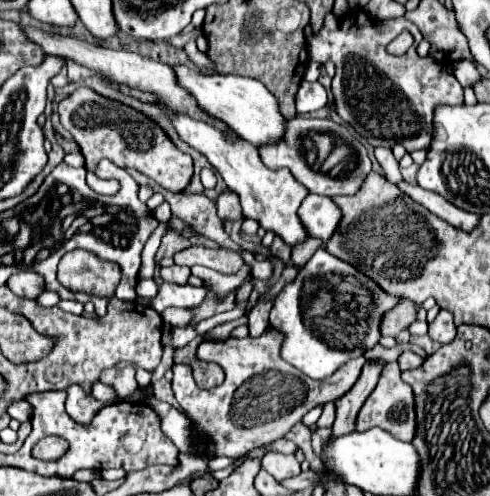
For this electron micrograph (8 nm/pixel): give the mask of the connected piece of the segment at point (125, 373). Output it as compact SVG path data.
M127 366L127 368L123 368L123 370L115 370L115 368L105 370L105 372L101 374L101 382L107 384L107 386L111 386L111 388L115 390L115 396L117 396L117 398L125 398L125 396L133 394L135 388L137 388L135 368L133 368L133 366Z

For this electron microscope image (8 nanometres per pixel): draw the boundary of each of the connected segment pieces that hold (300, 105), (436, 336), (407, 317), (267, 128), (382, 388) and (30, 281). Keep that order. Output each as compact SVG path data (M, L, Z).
M301 82L297 92L297 114L307 114L325 108L325 88L319 82Z
M441 310L437 318L429 324L429 336L441 344L449 344L455 338L455 324L453 314L447 310Z
M399 302L397 306L393 306L389 312L383 314L381 318L381 336L395 336L399 334L403 328L407 328L411 322L415 322L417 316L417 306L413 306L413 302Z
M175 64L171 68L175 72L177 84L197 100L197 106L205 114L221 120L247 142L261 146L261 142L273 142L273 138L281 138L281 126L285 118L277 110L277 100L273 98L273 94L269 94L269 90L261 82L247 76L233 76L233 74L231 76L203 74L185 64Z
M389 362L379 378L377 388L369 394L369 398L365 400L363 408L359 410L357 416L357 426L355 430L363 432L369 430L373 426L379 426L383 430L387 430L389 434L393 434L395 438L403 440L403 442L411 442L413 434L415 434L415 404L413 404L413 392L411 386L401 382L401 370L397 362Z
M17 272L7 280L9 288L17 294L17 296L25 296L25 298L37 298L43 292L43 278L37 272Z

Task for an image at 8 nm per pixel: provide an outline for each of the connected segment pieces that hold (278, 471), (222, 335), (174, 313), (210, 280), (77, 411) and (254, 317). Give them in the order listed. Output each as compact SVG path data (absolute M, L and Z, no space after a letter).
M269 452L261 464L265 466L265 470L277 480L285 480L285 478L291 478L291 476L297 476L301 472L299 468L299 462L295 456L285 456L285 454L279 454L279 452Z
M241 316L241 318L225 322L225 324L210 330L208 334L216 340L225 340L236 327L243 326L243 324L247 324L247 316Z
M167 308L161 312L161 316L171 328L187 328L193 324L195 310L193 308Z
M245 264L245 266L243 266L237 274L233 274L233 276L223 276L223 274L219 274L219 272L209 270L209 268L203 268L203 266L193 266L191 272L193 272L193 276L199 276L199 278L205 282L207 290L211 290L219 300L223 300L227 294L231 294L235 288L239 288L245 278L249 278L251 266Z
M77 384L69 386L67 388L67 414L79 422L79 424L85 424L85 422L91 422L93 414L97 414L97 410L101 410L103 402L91 398L89 394L85 394L85 390Z
M259 302L249 312L249 336L261 336L269 328L271 302Z

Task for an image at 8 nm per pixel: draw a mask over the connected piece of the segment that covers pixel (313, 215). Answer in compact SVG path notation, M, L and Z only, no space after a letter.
M307 194L299 208L301 224L305 226L307 234L313 234L315 238L331 238L333 230L337 230L337 222L341 218L341 210L337 210L337 204L333 204L327 196Z

